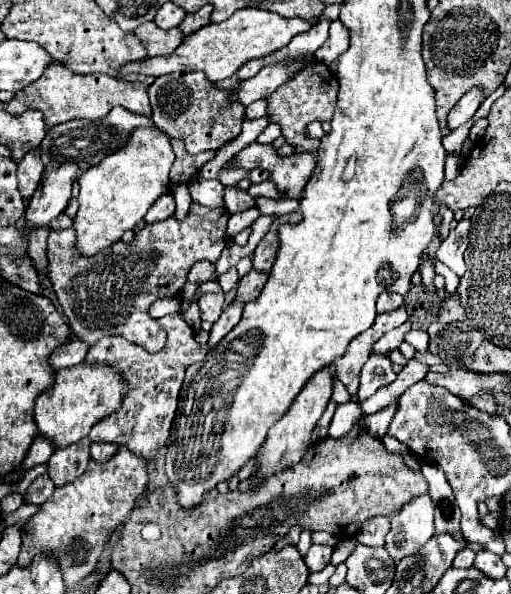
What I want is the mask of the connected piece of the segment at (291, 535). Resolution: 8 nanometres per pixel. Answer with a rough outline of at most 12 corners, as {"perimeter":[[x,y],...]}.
{"perimeter":[[291,528],[287,536],[273,546],[273,550],[279,552],[279,548],[287,544],[297,544],[301,528]]}

